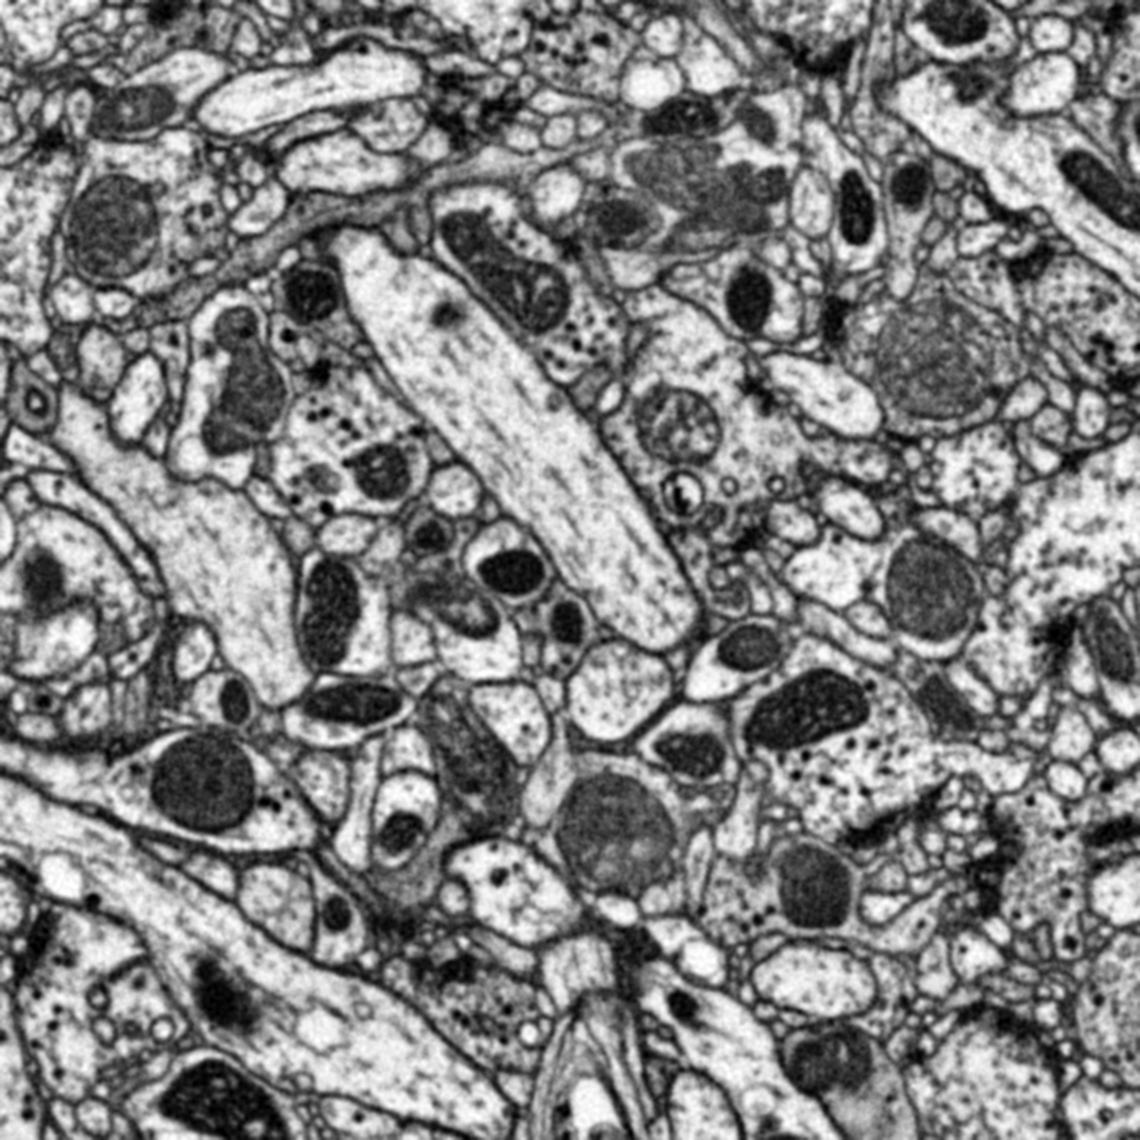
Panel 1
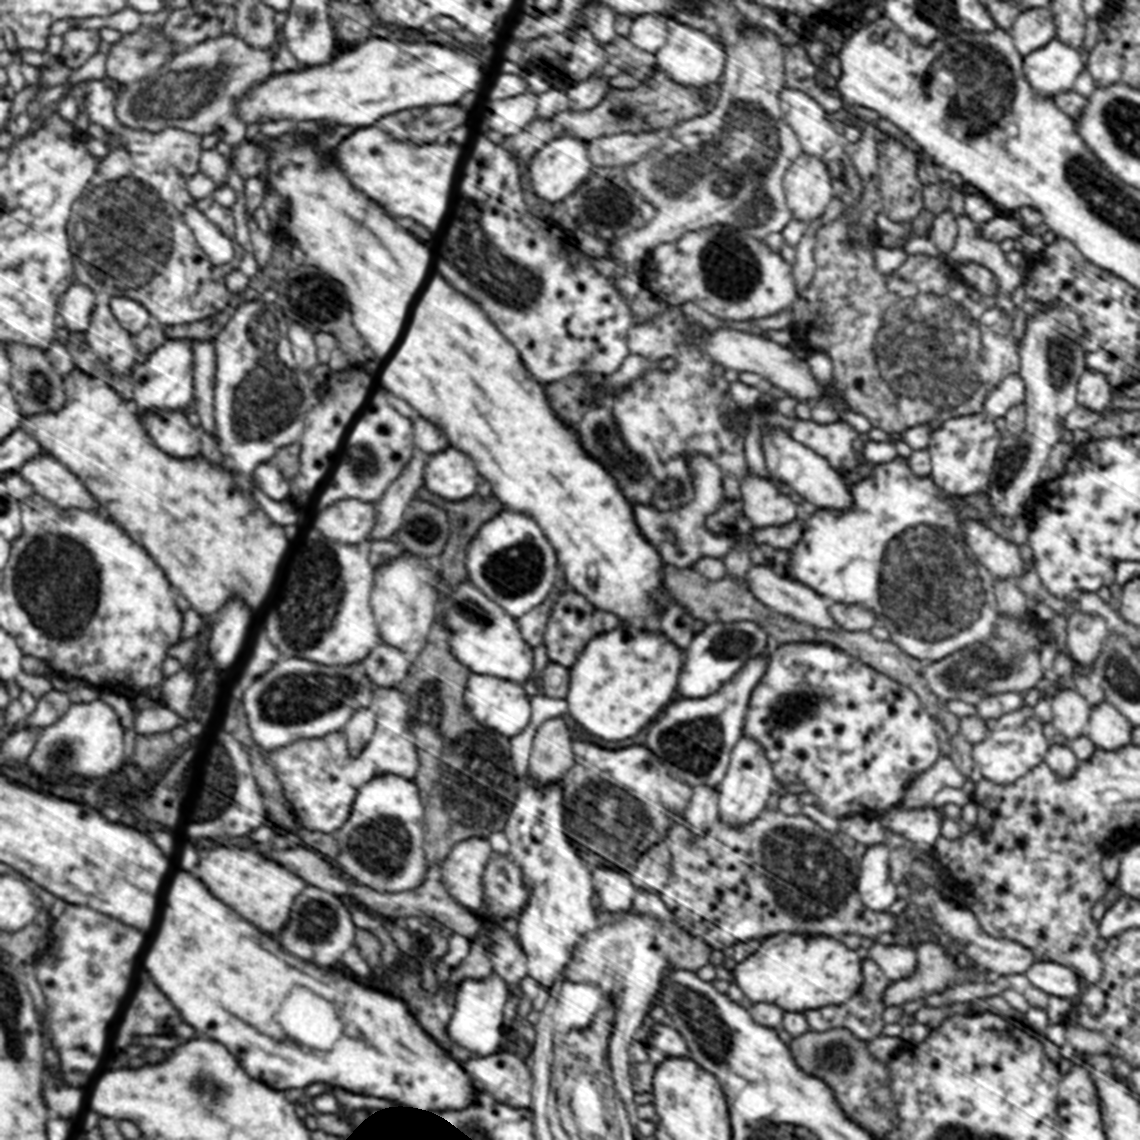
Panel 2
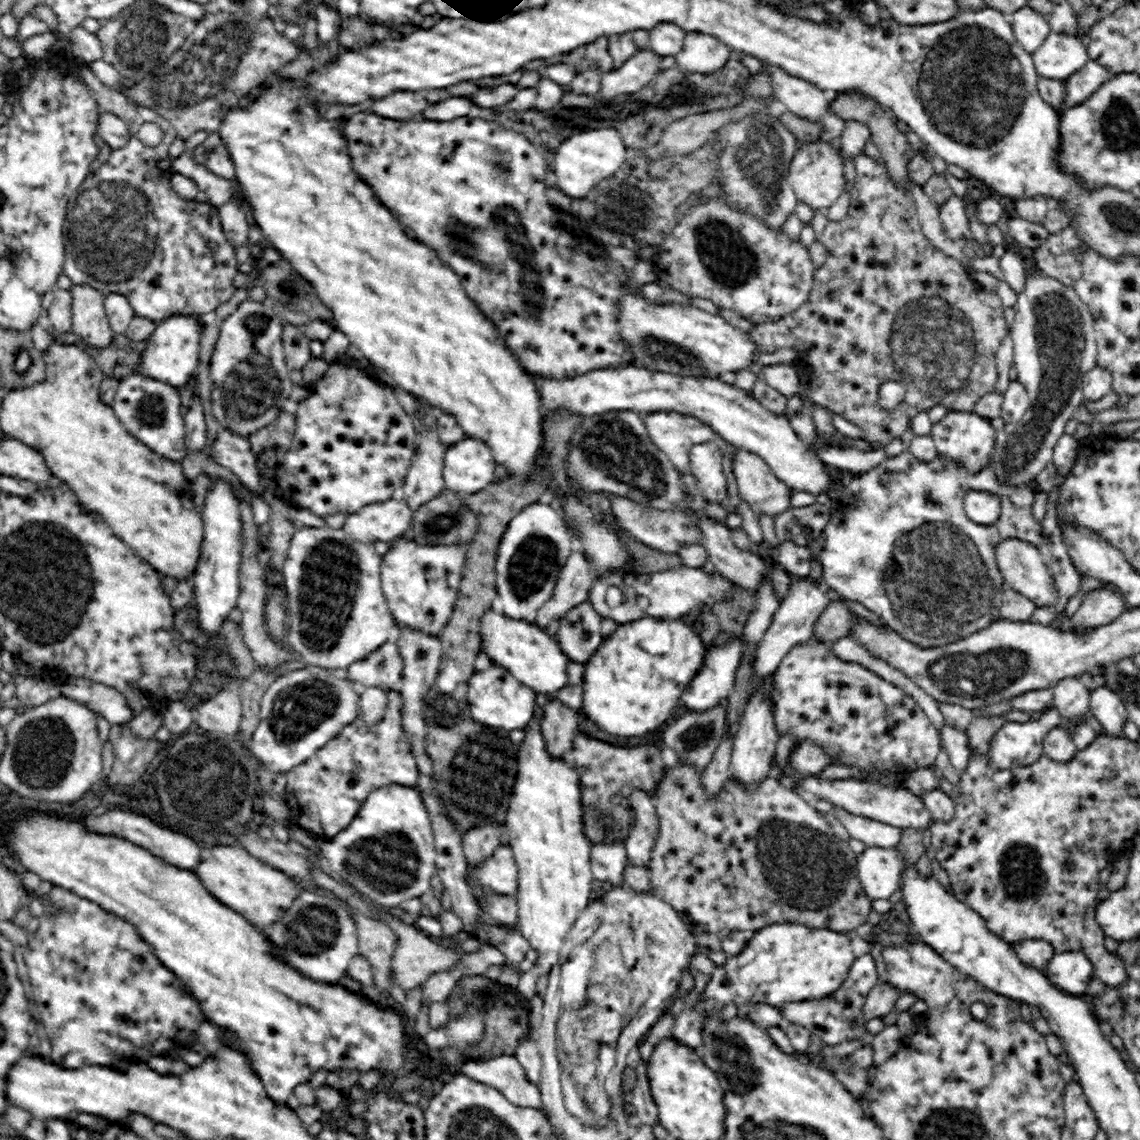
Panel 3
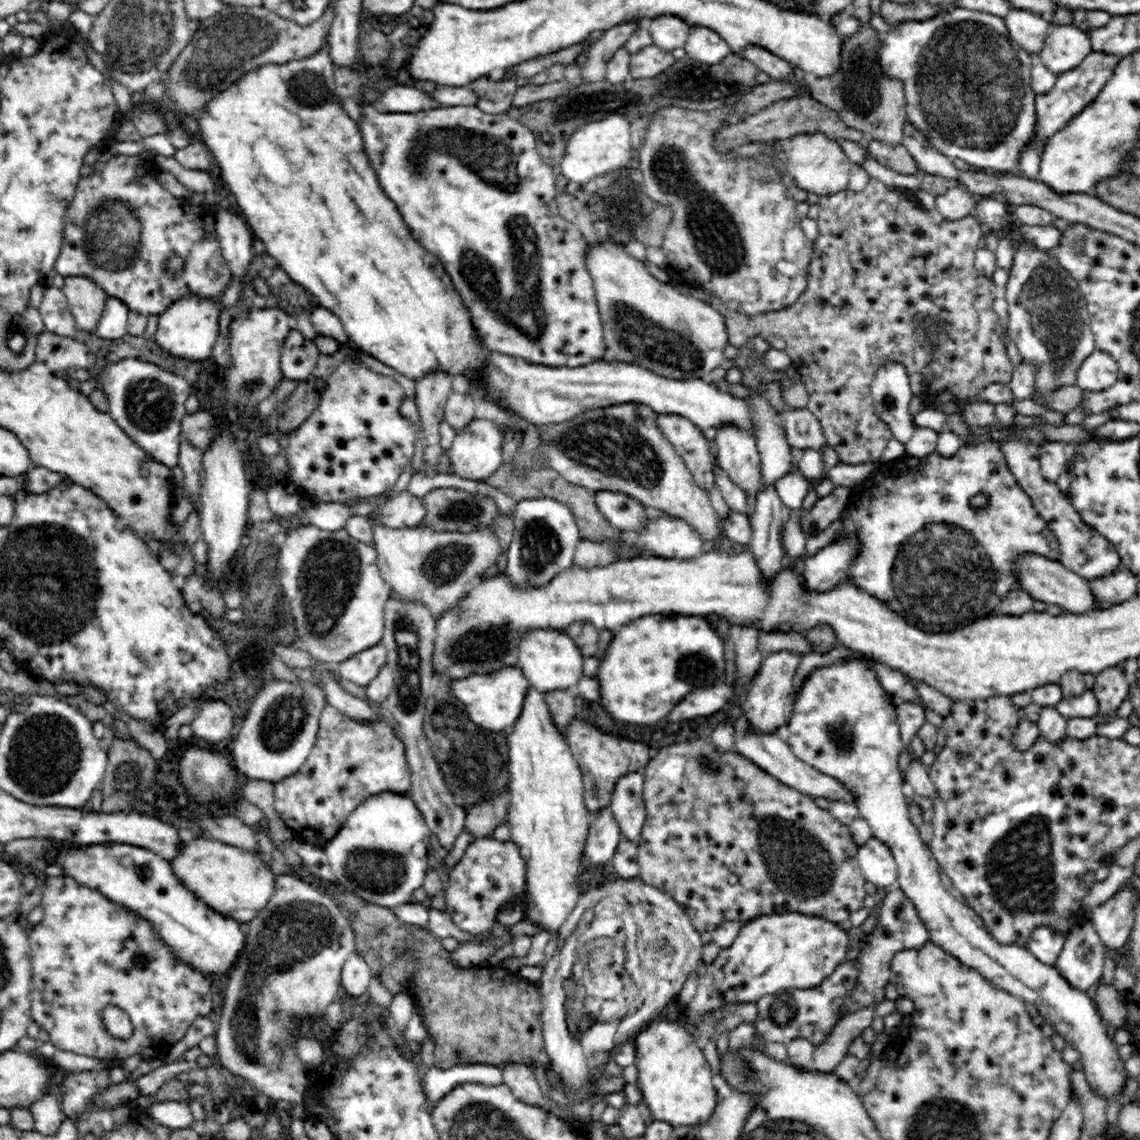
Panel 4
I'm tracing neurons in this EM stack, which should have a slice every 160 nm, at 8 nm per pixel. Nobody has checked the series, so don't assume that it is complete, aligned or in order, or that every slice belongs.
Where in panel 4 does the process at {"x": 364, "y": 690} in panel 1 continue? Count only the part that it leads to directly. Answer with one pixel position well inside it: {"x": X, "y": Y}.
{"x": 278, "y": 735}

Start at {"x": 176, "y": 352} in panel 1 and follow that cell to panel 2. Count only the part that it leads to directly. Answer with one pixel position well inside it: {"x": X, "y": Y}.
{"x": 204, "y": 353}

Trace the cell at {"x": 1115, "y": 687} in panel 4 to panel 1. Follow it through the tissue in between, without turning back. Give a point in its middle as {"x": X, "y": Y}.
{"x": 1119, "y": 753}

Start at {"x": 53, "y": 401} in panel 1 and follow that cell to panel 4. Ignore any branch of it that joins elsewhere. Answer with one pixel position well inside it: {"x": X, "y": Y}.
{"x": 4, "y": 338}

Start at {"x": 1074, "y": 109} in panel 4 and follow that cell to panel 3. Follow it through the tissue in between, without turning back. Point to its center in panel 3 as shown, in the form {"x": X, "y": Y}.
{"x": 1079, "y": 88}

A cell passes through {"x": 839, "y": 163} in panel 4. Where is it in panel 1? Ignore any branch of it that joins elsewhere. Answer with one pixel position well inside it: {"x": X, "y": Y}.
{"x": 812, "y": 203}

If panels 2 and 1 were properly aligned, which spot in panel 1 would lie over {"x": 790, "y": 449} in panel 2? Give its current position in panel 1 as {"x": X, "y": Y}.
{"x": 797, "y": 452}

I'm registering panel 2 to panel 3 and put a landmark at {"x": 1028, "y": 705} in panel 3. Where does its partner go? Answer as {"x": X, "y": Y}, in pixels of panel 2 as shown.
{"x": 1026, "y": 704}

